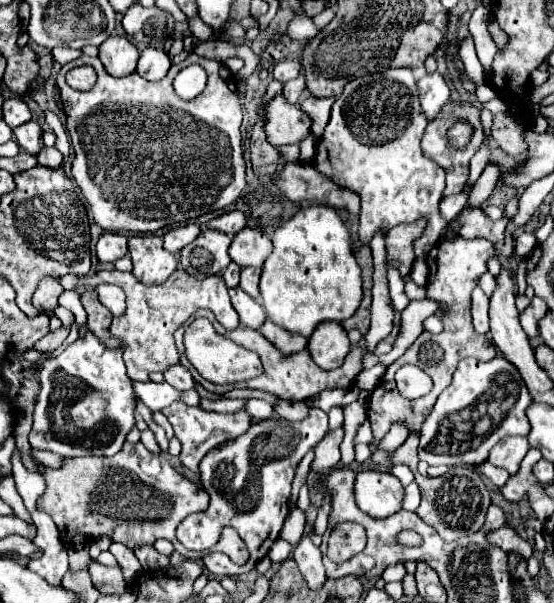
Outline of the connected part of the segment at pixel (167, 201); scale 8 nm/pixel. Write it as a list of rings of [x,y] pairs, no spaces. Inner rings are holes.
[[[191,54],[187,56],[187,60],[183,60],[183,64],[173,64],[169,68],[169,74],[159,80],[159,82],[149,82],[145,78],[141,78],[139,74],[127,74],[123,78],[113,78],[103,66],[101,66],[101,60],[99,58],[91,58],[91,56],[79,56],[77,60],[71,60],[67,64],[61,66],[61,72],[57,74],[57,86],[59,86],[59,94],[61,94],[61,104],[63,104],[63,112],[67,116],[67,132],[69,132],[69,138],[71,138],[71,144],[73,144],[73,150],[75,150],[75,160],[73,160],[73,168],[71,168],[71,174],[77,182],[77,186],[81,188],[83,196],[87,198],[91,210],[93,210],[93,218],[95,218],[95,224],[103,230],[111,230],[111,232],[119,232],[119,230],[131,230],[135,234],[145,234],[145,232],[155,232],[159,228],[165,228],[165,226],[171,226],[171,224],[177,224],[177,222],[185,222],[185,220],[191,220],[191,218],[197,218],[197,216],[203,216],[207,212],[215,212],[215,210],[221,210],[229,204],[233,204],[241,190],[245,188],[245,160],[243,160],[243,152],[241,152],[241,102],[239,102],[239,94],[237,94],[237,80],[233,78],[233,74],[229,72],[229,68],[217,60],[205,60],[205,58],[199,58],[197,54]],[[83,64],[89,64],[95,68],[97,72],[97,82],[95,86],[89,90],[89,92],[79,92],[79,90],[73,90],[67,82],[65,82],[65,74],[75,68],[75,66],[83,66]],[[191,64],[199,64],[205,68],[209,80],[207,80],[207,88],[193,100],[183,100],[177,96],[177,92],[173,90],[173,78],[177,76],[179,70],[183,70],[185,66],[191,66]]]

